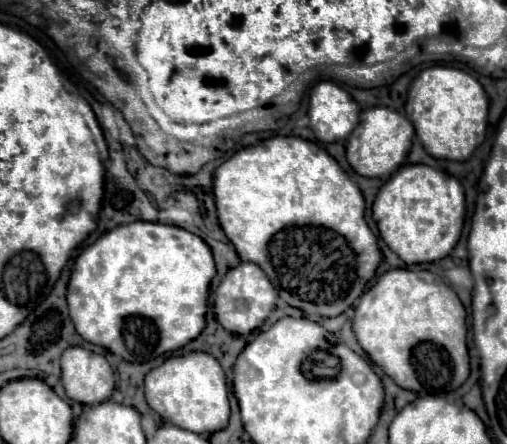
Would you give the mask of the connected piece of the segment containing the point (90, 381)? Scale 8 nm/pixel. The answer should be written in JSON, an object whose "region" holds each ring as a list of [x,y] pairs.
{"region":[[[70,346],[62,354],[62,386],[66,396],[80,404],[98,404],[114,390],[114,372],[108,360],[80,346]]]}

